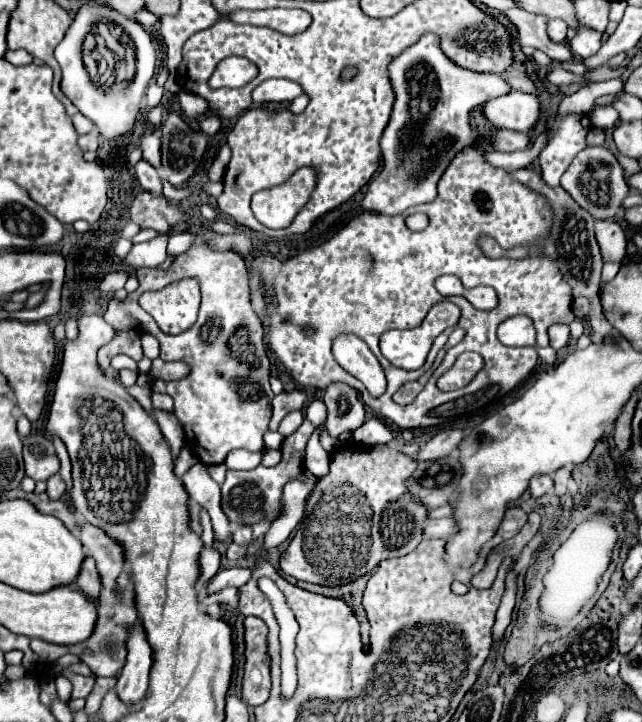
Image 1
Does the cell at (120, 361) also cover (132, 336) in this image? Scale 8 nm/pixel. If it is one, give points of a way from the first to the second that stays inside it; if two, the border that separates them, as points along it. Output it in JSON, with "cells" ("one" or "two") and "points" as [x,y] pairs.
{"cells":"two","points":[[111,366],[110,361],[117,354],[122,353],[126,354],[127,356],[130,356],[133,360],[135,360],[135,362],[138,362]]}

